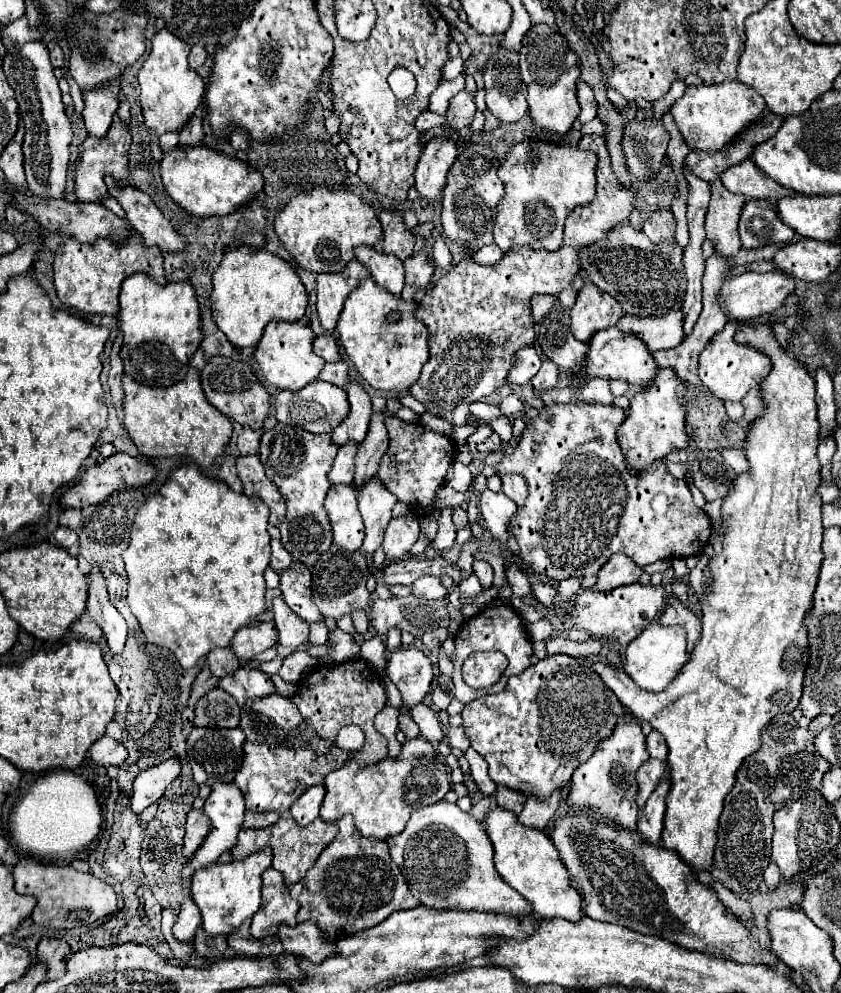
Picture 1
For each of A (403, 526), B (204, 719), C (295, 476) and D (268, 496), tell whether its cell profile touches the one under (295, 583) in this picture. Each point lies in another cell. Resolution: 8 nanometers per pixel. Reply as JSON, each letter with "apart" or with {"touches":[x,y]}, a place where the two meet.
{"A":"apart","B":"apart","C":{"touches":[302,564]},"D":"apart"}

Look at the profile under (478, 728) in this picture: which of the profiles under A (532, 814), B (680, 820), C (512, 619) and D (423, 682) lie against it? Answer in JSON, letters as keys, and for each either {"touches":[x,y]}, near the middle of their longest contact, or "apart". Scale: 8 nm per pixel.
{"A":{"touches":[543,799]},"B":{"touches":[610,689]},"C":{"touches":[501,690]},"D":"apart"}

